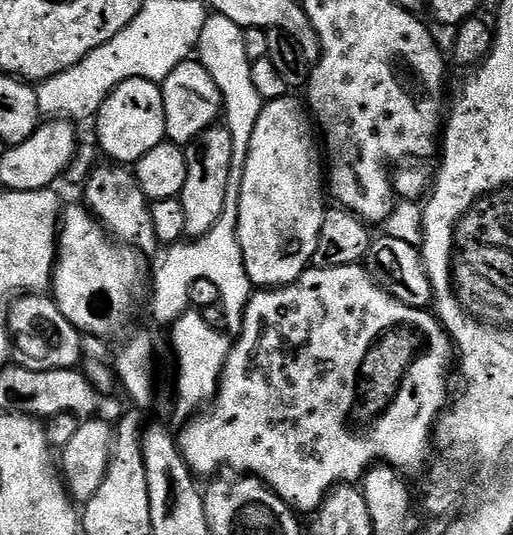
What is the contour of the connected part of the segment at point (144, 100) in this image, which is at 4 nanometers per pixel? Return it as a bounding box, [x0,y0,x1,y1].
[95,77,166,166]

